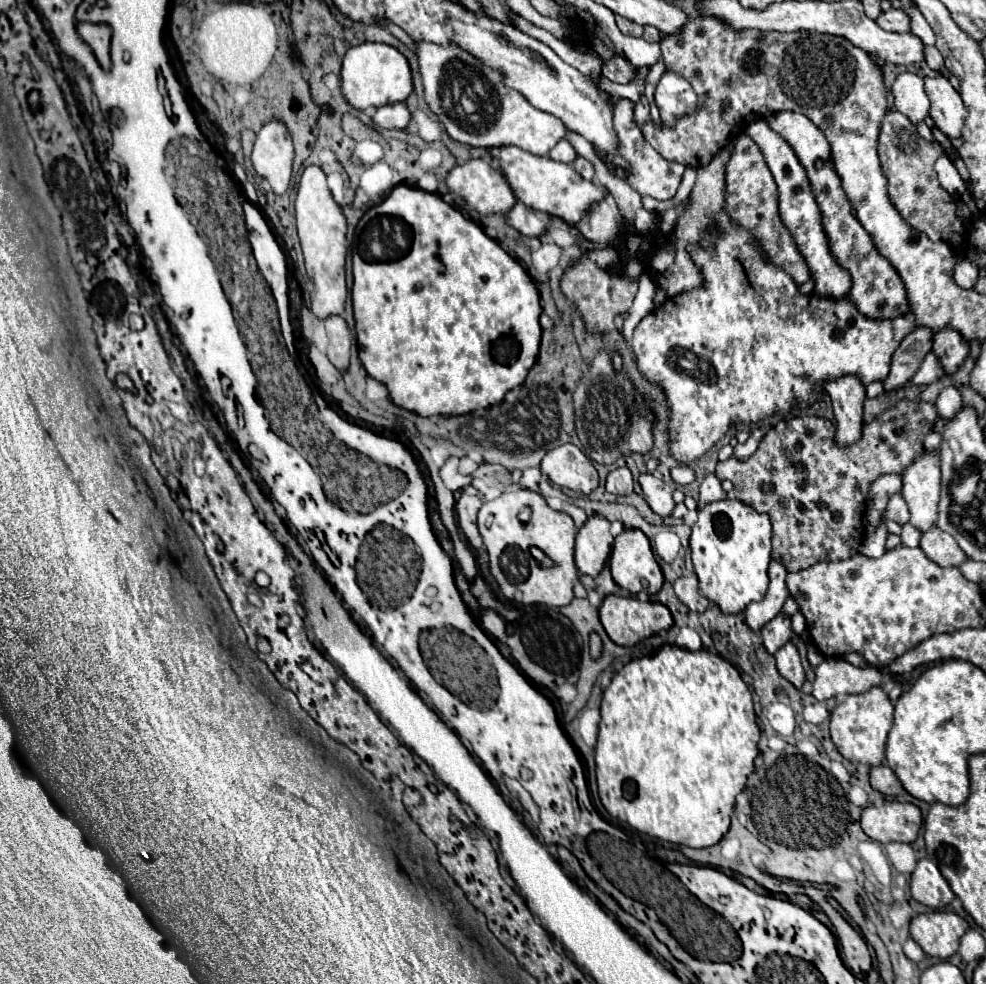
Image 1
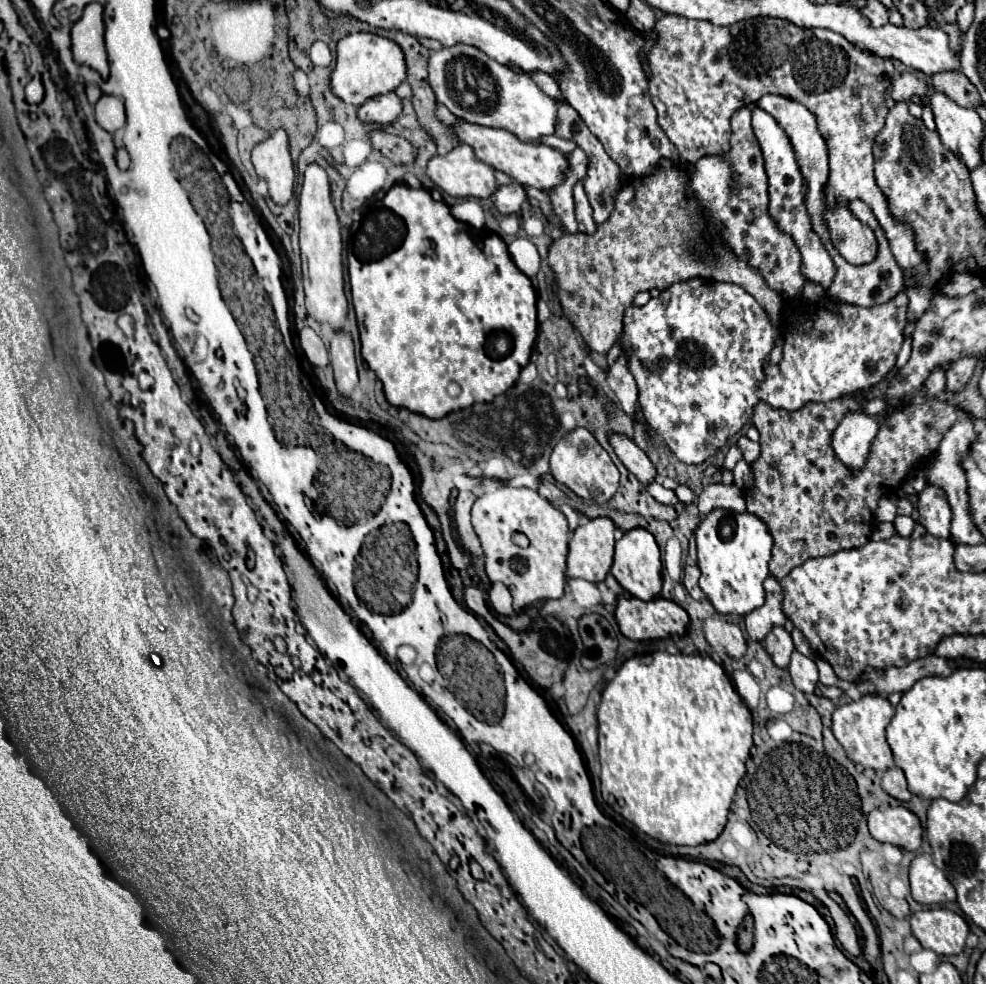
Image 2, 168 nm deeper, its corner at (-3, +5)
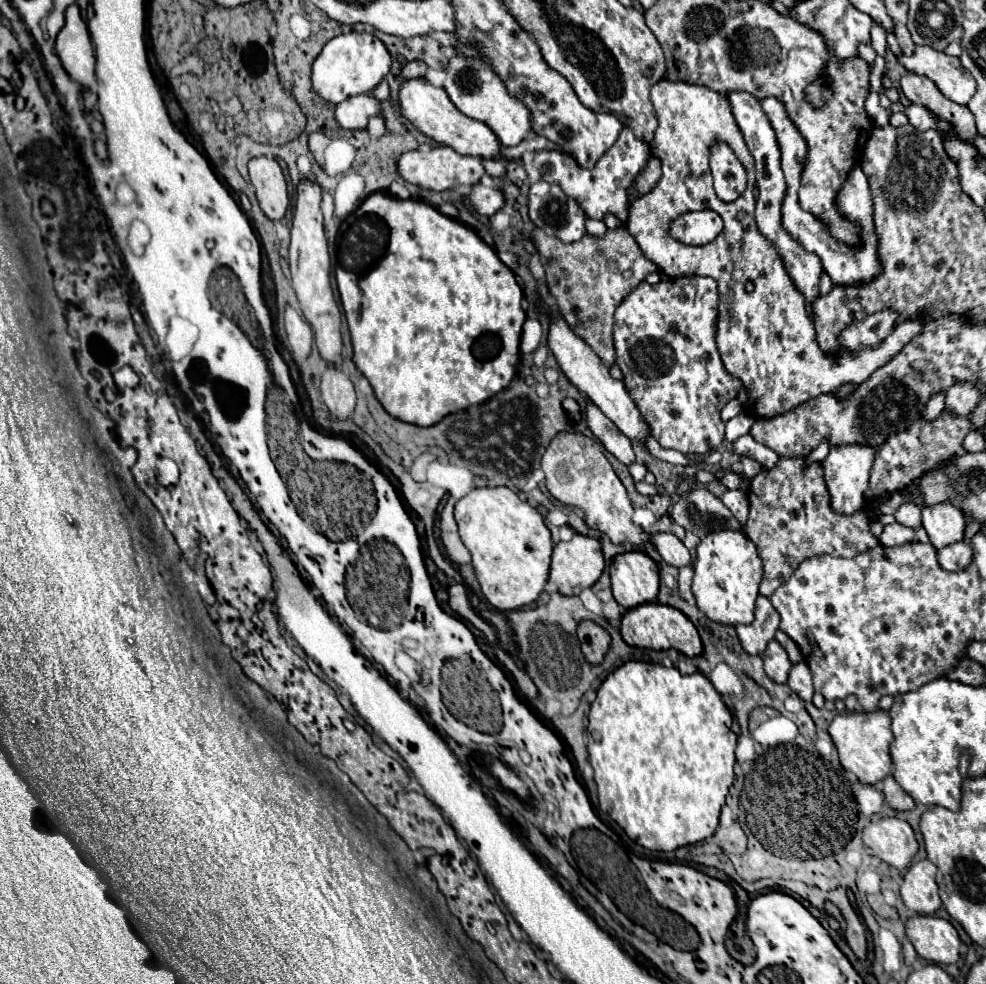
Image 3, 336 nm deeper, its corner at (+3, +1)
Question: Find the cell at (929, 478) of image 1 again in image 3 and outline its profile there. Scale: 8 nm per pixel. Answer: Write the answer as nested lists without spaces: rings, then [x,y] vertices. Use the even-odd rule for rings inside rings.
[[[944,501],[922,507],[922,527],[926,529],[930,543],[936,549],[942,549],[964,537],[966,521],[958,507],[954,507],[950,501]]]

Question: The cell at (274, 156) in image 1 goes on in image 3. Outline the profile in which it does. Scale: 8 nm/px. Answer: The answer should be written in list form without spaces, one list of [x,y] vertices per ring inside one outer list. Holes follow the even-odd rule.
[[[254,157],[248,163],[248,171],[262,211],[268,219],[280,221],[288,209],[288,185],[282,167],[274,157]]]

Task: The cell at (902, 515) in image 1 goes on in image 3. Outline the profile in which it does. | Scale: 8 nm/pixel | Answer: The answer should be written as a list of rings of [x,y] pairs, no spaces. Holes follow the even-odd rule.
[[[904,503],[898,507],[898,511],[894,513],[896,521],[902,523],[902,525],[908,525],[912,529],[918,529],[922,523],[920,523],[920,507],[918,505],[912,505],[912,503]]]

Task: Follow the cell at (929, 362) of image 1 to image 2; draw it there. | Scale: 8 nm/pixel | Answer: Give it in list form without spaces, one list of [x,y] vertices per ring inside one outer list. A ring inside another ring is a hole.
[[[942,369],[932,371],[932,375],[930,375],[928,381],[926,381],[926,393],[934,399],[934,397],[942,395],[944,389],[946,389],[946,377],[944,377],[944,371],[942,371]]]

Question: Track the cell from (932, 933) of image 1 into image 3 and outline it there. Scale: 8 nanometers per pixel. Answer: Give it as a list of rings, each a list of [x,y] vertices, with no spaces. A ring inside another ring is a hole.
[[[914,915],[906,921],[906,935],[922,959],[942,965],[958,961],[960,937],[950,921],[932,915]]]

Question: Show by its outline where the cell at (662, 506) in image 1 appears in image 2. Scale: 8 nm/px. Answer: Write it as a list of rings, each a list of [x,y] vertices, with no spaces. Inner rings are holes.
[[[610,433],[608,441],[610,441],[614,453],[618,455],[618,459],[624,463],[624,467],[632,475],[636,475],[636,479],[642,485],[648,485],[656,477],[656,469],[654,469],[652,461],[632,439],[628,439],[626,435],[620,435],[620,433]]]

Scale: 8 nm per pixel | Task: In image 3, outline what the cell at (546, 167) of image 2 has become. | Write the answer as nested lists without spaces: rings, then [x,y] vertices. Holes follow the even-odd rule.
[[[422,79],[404,81],[400,87],[400,109],[402,115],[416,125],[424,135],[432,137],[436,143],[444,143],[452,147],[456,153],[466,157],[480,157],[480,159],[496,159],[496,161],[508,161],[502,155],[502,145],[498,143],[498,137],[492,133],[492,129],[480,121],[468,119],[462,115],[444,95],[444,89],[432,87],[430,83]]]

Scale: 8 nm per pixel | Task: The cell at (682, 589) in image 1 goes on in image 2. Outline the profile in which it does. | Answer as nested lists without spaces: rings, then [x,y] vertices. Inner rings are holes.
[[[686,565],[684,567],[684,587],[688,589],[688,593],[694,597],[694,599],[704,599],[706,595],[702,593],[702,589],[698,587],[698,577],[700,577],[700,571],[698,571],[698,565]]]

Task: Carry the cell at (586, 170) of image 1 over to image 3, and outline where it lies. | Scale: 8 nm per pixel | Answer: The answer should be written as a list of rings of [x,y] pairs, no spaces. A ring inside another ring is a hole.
[[[538,181],[530,187],[528,215],[538,229],[564,243],[572,243],[586,233],[584,211],[556,183]]]

